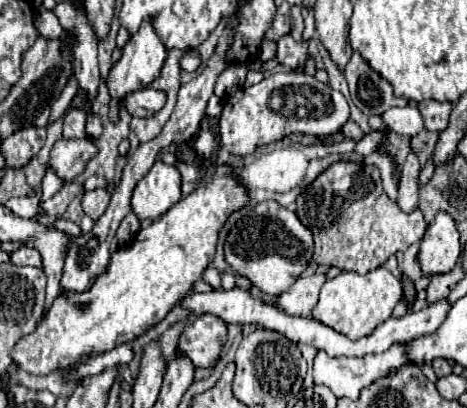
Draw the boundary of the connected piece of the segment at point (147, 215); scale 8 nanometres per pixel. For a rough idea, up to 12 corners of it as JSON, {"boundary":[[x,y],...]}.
{"boundary":[[155,161],[137,183],[133,213],[155,221],[181,199],[175,165]]}

